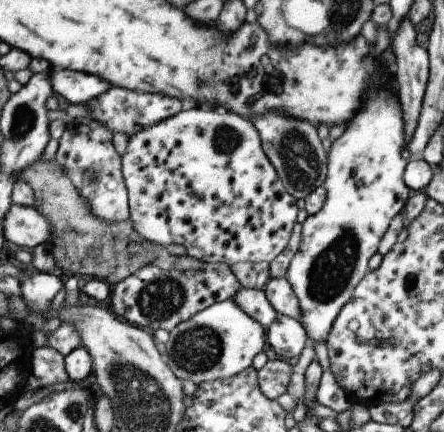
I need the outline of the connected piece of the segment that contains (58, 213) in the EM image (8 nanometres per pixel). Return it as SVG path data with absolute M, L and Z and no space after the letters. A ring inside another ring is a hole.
M37 160L16 175L16 181L28 183L34 193L33 207L48 221L52 233L43 243L55 260L54 265L66 273L78 273L84 278L97 278L112 286L125 279L141 266L157 265L163 270L200 270L204 262L189 257L173 256L171 251L159 244L147 242L133 229L130 220L121 223L104 222L91 212L88 203L78 194L70 179L53 161Z

